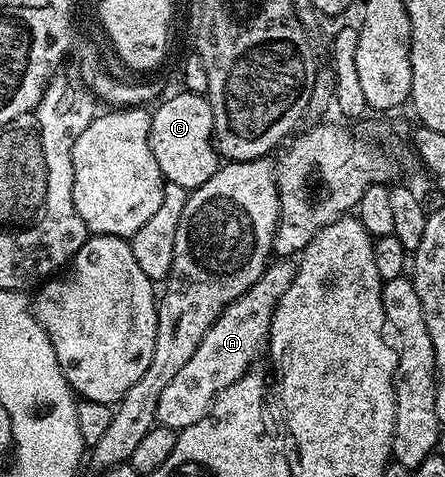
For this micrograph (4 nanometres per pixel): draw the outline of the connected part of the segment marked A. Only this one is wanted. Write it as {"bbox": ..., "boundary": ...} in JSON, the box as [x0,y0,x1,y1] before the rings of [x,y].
{"bbox":[156,259,296,431],"boundary":[[[278,259],[266,266],[264,275],[240,299],[236,299],[208,327],[204,339],[200,339],[200,347],[192,354],[192,359],[180,367],[180,372],[160,391],[160,403],[156,407],[157,424],[175,431],[192,427],[192,423],[200,423],[204,415],[210,412],[214,400],[224,391],[224,387],[232,387],[236,379],[240,379],[251,368],[250,365],[258,356],[263,356],[268,345],[270,324],[278,301],[288,291],[294,279],[296,265],[290,259]]]}

